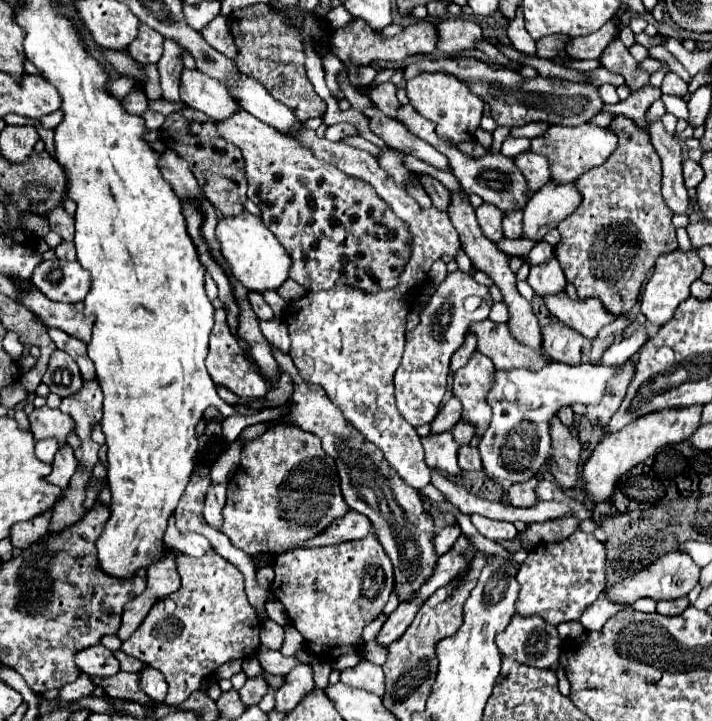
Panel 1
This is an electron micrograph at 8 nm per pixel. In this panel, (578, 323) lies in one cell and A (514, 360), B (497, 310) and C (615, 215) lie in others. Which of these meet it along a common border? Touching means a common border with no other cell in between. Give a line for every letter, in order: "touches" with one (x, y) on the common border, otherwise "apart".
A: apart
B: apart
C: touches (602, 302)

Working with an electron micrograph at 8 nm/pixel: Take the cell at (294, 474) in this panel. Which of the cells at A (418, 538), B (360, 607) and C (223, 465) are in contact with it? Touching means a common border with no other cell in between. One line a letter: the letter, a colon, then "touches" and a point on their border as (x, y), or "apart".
A: touches (327, 453)
B: touches (286, 551)
C: touches (239, 465)

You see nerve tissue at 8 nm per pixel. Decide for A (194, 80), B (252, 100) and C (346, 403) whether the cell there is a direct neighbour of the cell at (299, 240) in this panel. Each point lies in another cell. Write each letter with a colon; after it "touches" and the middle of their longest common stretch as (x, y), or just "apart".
A: touches (229, 116)
B: touches (264, 121)
C: touches (383, 201)

